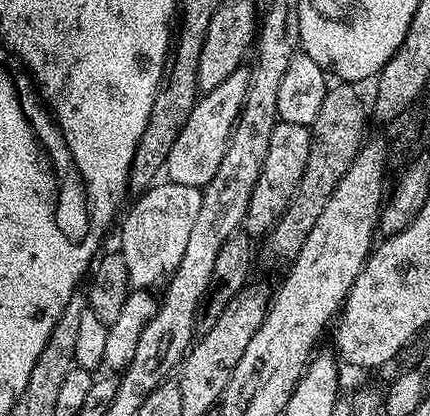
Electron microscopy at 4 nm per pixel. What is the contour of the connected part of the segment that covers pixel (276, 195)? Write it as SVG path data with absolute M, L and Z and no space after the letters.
M278 121L275 132L271 132L267 160L263 160L259 180L255 180L255 192L251 192L251 204L247 206L243 230L250 239L264 239L289 207L290 200L295 196L295 188L299 188L299 180L303 180L303 172L307 168L307 152L311 152L309 131L310 127L307 126Z

